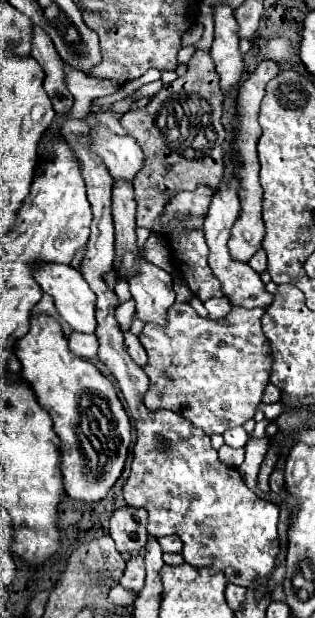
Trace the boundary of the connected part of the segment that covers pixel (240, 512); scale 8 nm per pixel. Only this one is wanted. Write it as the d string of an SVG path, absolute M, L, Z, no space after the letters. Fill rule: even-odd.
M34 28L34 44L32 44L32 58L38 60L38 64L44 70L44 90L52 100L54 112L60 118L60 130L62 134L70 140L72 148L76 150L80 164L82 164L82 176L86 180L86 192L88 192L88 202L92 204L92 212L94 212L94 220L92 220L92 234L88 240L88 252L86 252L86 260L82 260L82 274L84 280L90 284L90 288L94 290L94 294L98 296L96 302L96 336L100 340L100 348L98 348L98 358L106 364L106 368L116 376L120 390L128 402L128 408L136 420L136 446L134 446L134 460L132 460L132 472L128 482L124 484L122 492L124 498L130 506L138 506L138 508L146 508L148 510L148 534L154 538L160 538L164 534L178 534L184 542L182 548L182 556L186 560L186 556L196 556L200 564L210 566L214 570L224 570L226 578L230 584L236 586L244 586L250 588L254 582L258 582L260 586L256 588L254 598L262 600L268 594L268 578L270 572L274 570L274 560L280 548L278 542L278 534L276 534L276 524L278 524L278 506L260 500L252 490L246 488L242 476L238 474L236 468L224 466L218 460L218 452L212 448L210 438L200 430L194 428L188 420L182 420L182 416L178 416L176 412L150 412L144 404L142 404L142 396L148 388L148 376L144 374L144 370L140 366L136 366L128 352L124 350L124 338L122 332L118 330L118 322L114 318L114 308L116 308L116 294L110 292L102 280L102 274L112 270L112 260L114 260L114 226L112 226L112 210L110 210L110 198L112 198L112 176L108 174L106 164L102 162L102 158L90 150L90 128L84 120L76 120L76 118L66 118L72 110L74 98L70 94L70 90L66 88L64 82L64 64L52 44L52 40L46 36L46 32L42 32L40 28Z

